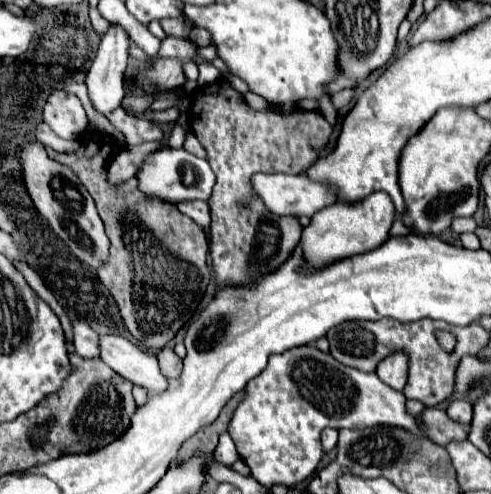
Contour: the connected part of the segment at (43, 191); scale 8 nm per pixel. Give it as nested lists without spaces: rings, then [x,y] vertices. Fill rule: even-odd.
[[[40,142],[26,144],[22,148],[20,162],[24,168],[26,188],[40,214],[50,222],[52,230],[70,246],[72,254],[80,258],[80,262],[84,262],[90,270],[100,270],[108,262],[110,242],[88,190],[82,186],[82,182],[74,176],[74,172],[68,166],[50,160]]]

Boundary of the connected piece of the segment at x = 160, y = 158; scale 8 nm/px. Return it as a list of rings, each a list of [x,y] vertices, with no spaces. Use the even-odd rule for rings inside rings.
[[[164,144],[162,148],[158,148],[156,152],[144,158],[142,166],[136,172],[136,180],[138,180],[140,192],[146,194],[148,198],[160,198],[162,202],[178,204],[178,202],[196,200],[196,198],[208,200],[214,186],[214,172],[208,160],[194,156],[184,148],[172,148]]]

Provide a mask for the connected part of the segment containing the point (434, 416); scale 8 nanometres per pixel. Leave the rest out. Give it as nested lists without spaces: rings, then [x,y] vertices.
[[[426,408],[420,416],[428,426],[428,436],[440,446],[448,446],[448,442],[464,442],[468,438],[470,424],[448,418],[448,414],[440,408]]]

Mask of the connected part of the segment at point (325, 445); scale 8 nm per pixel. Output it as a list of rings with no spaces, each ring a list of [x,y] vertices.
[[[326,428],[322,432],[322,450],[330,452],[336,446],[336,440],[338,440],[338,430],[336,428]]]

